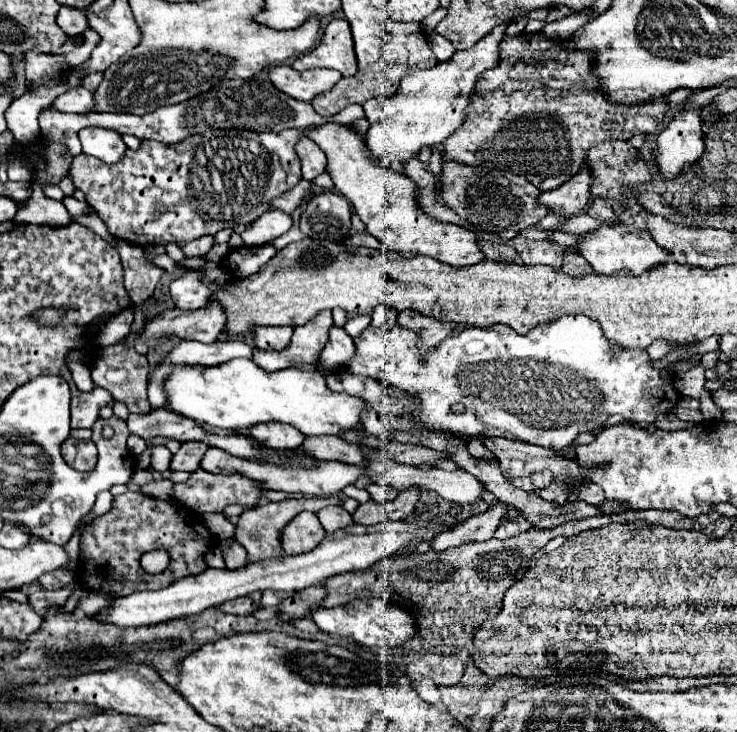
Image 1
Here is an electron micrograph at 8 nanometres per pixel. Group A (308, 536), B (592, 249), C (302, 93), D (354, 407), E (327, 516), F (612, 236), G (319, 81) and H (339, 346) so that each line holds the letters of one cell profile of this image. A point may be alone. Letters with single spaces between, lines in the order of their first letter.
A
B F
C G
D
E
H

